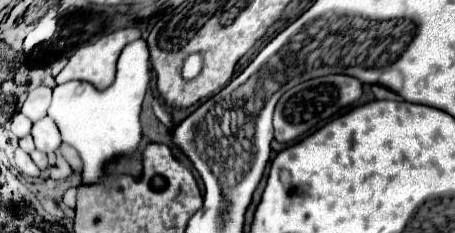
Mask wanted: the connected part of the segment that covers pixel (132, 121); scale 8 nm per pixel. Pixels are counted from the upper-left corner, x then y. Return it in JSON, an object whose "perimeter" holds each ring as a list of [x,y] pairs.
{"perimeter":[[[145,40],[127,44],[117,61],[115,82],[107,90],[97,90],[89,82],[67,82],[53,88],[49,116],[61,130],[63,142],[77,148],[83,158],[83,184],[99,184],[105,166],[115,158],[133,158],[141,142],[141,102],[149,86],[149,50]]]}

